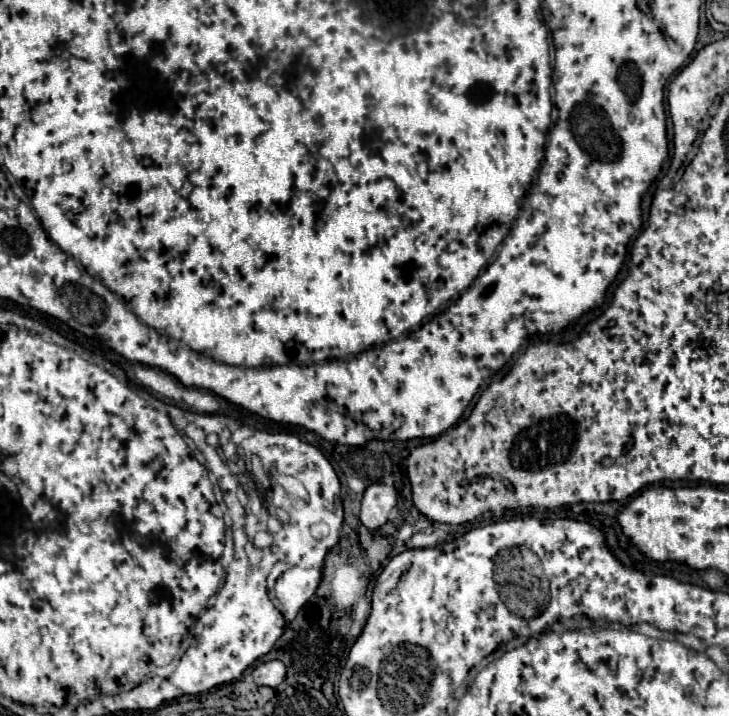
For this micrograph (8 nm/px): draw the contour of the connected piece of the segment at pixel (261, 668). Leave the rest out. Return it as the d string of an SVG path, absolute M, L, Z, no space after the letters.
M269 660L261 662L259 666L253 668L253 680L259 686L279 686L285 680L285 664L279 660Z

